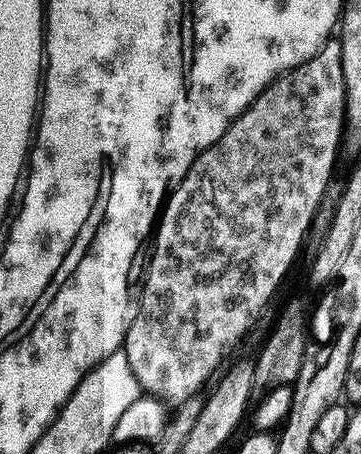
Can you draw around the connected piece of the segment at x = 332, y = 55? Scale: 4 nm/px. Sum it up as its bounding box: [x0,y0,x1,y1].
[123,38,345,400]

